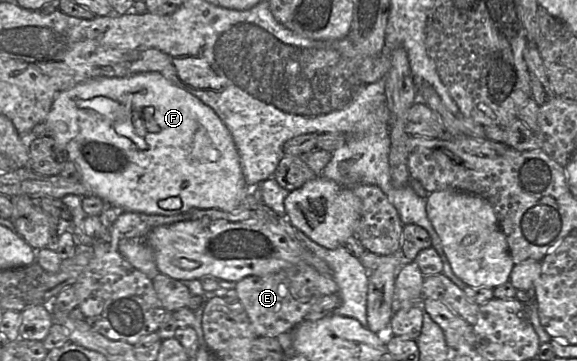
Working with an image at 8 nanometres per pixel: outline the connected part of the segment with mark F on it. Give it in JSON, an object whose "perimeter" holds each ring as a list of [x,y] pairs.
{"perimeter":[[[157,72],[138,73],[123,78],[96,77],[63,90],[55,96],[44,122],[50,128],[50,136],[64,151],[67,161],[74,162],[79,168],[83,183],[90,188],[96,197],[101,198],[109,205],[108,207],[114,207],[117,211],[149,215],[178,215],[209,209],[232,212],[241,203],[248,187],[233,138],[217,114],[196,96],[173,84]]]}

